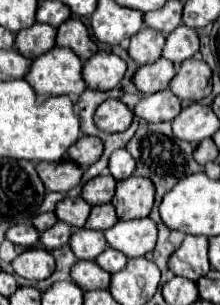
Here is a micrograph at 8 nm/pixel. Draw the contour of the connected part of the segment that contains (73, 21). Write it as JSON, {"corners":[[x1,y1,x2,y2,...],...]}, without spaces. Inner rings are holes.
{"corners":[[68,18,56,34,56,46,66,46,70,48,82,62,92,58,98,48,94,44,94,40,90,38,86,26,78,20,78,18]]}

